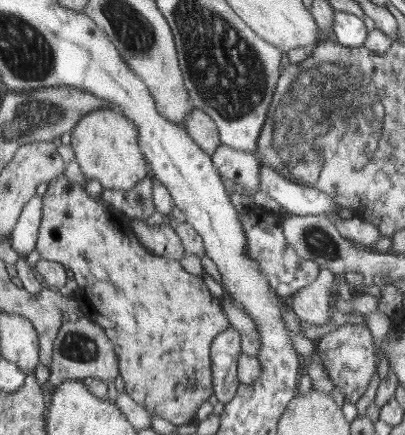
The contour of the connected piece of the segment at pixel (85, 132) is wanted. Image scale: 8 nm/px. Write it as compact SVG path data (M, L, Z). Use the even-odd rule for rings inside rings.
M95 109L80 119L71 135L74 157L84 177L96 179L104 189L128 191L148 178L148 165L138 141L136 124L118 109Z

